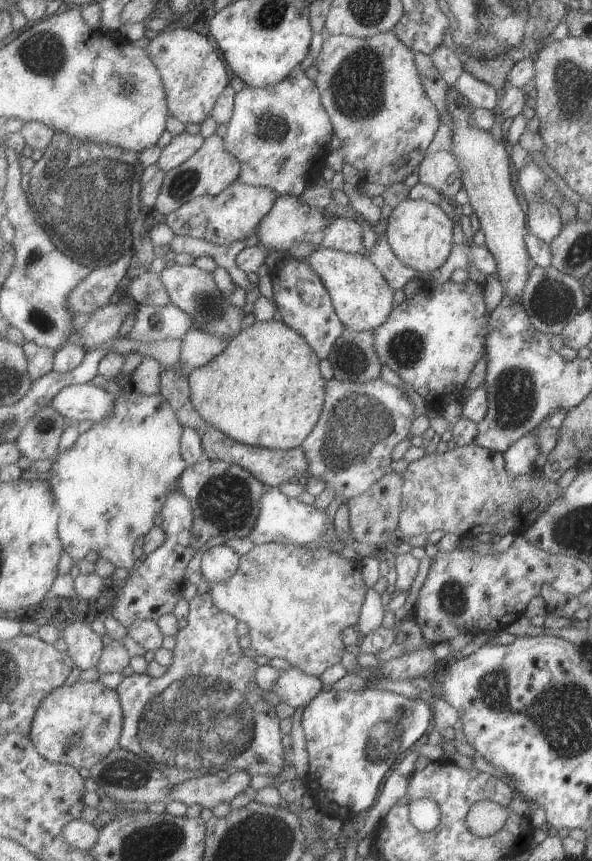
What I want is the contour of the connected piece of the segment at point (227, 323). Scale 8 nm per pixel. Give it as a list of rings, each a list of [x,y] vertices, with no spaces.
[[[175,264],[170,268],[164,268],[161,276],[170,294],[170,302],[192,316],[191,329],[203,330],[204,333],[215,335],[226,341],[232,341],[241,334],[244,329],[245,310],[243,307],[233,306],[227,299],[228,294],[217,288],[213,271],[207,272],[195,265]]]

